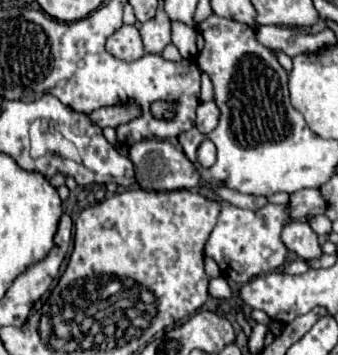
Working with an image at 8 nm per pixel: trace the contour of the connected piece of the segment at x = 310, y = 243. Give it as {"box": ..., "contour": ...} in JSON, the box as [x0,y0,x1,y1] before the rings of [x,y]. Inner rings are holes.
{"box":[281,222,321,260],"contour":[[[303,222],[287,224],[281,232],[281,240],[291,252],[295,252],[303,260],[321,256],[321,246],[319,246],[317,234],[311,230],[309,224],[303,224]]]}

